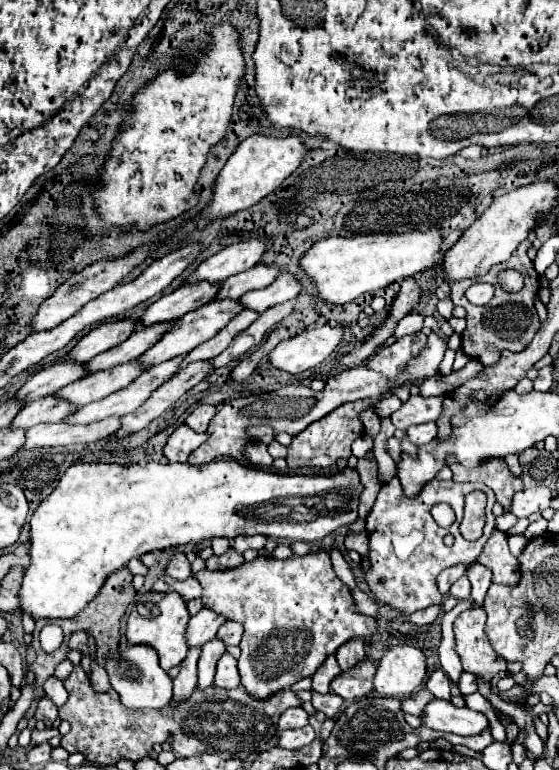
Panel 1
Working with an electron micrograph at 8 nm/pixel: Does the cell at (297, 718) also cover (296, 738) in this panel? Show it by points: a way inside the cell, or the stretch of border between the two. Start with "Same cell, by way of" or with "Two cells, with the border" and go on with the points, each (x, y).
Two cells, with the border (278, 730), (286, 731), (291, 729), (301, 729), (301, 727), (306, 727), (309, 724)

